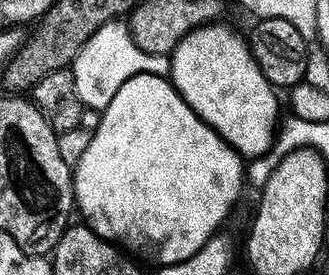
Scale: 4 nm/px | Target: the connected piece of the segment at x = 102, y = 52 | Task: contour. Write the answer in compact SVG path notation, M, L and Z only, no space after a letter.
M124 22L107 24L90 38L90 42L80 52L74 65L76 76L77 96L85 109L92 109L103 113L105 108L114 102L118 90L130 78L138 78L142 74L154 74L167 77L170 72L170 60L167 56L155 56L146 54L134 42L129 25Z

